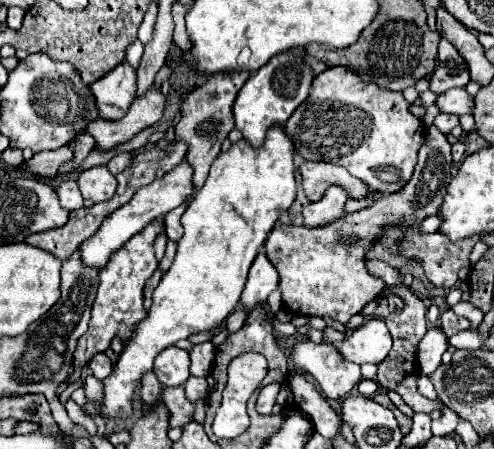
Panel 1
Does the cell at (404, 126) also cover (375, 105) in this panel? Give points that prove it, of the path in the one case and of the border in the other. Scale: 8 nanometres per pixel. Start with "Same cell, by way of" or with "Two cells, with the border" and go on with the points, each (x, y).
Same cell, by way of (390, 126)

